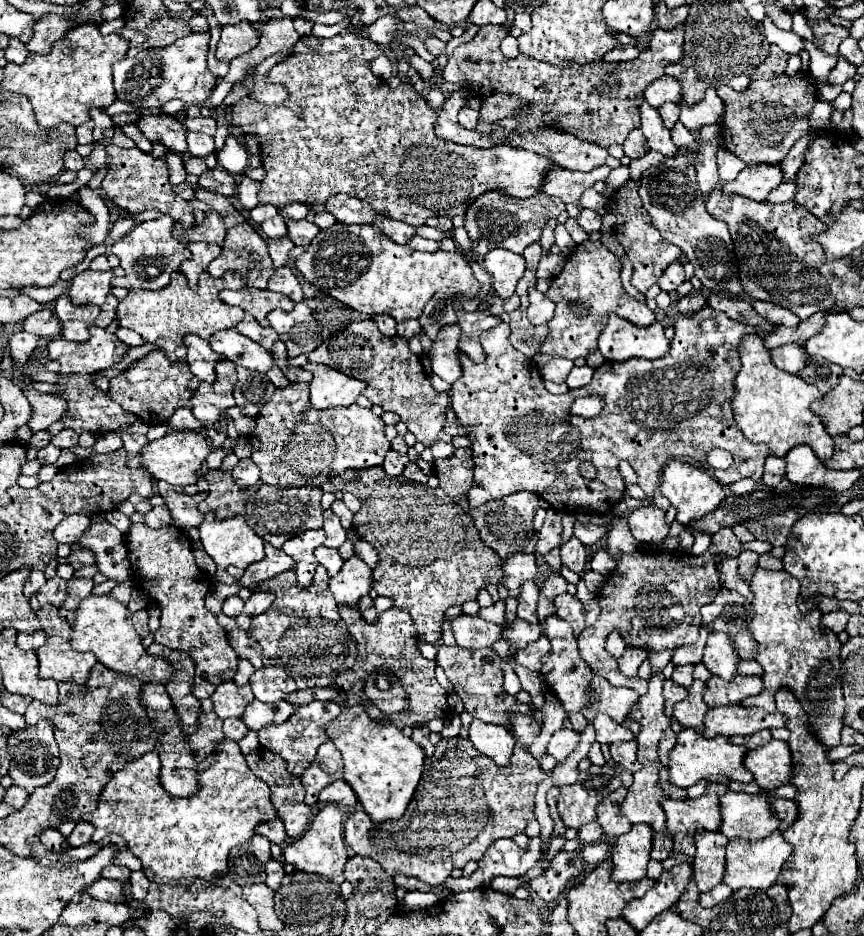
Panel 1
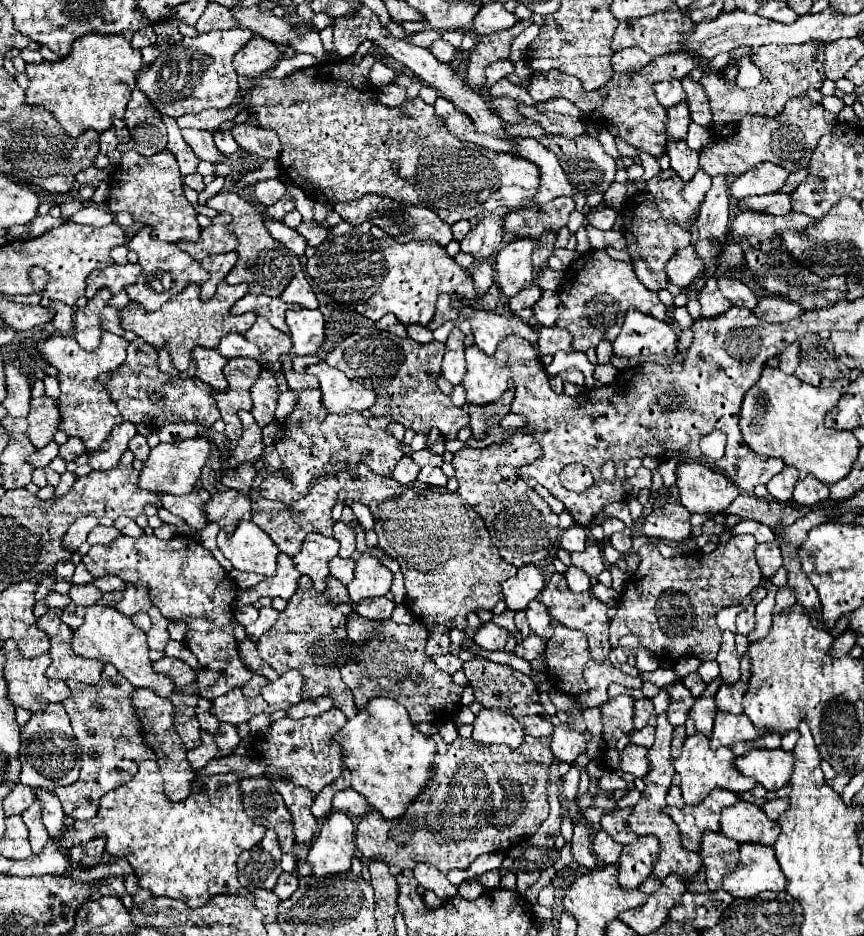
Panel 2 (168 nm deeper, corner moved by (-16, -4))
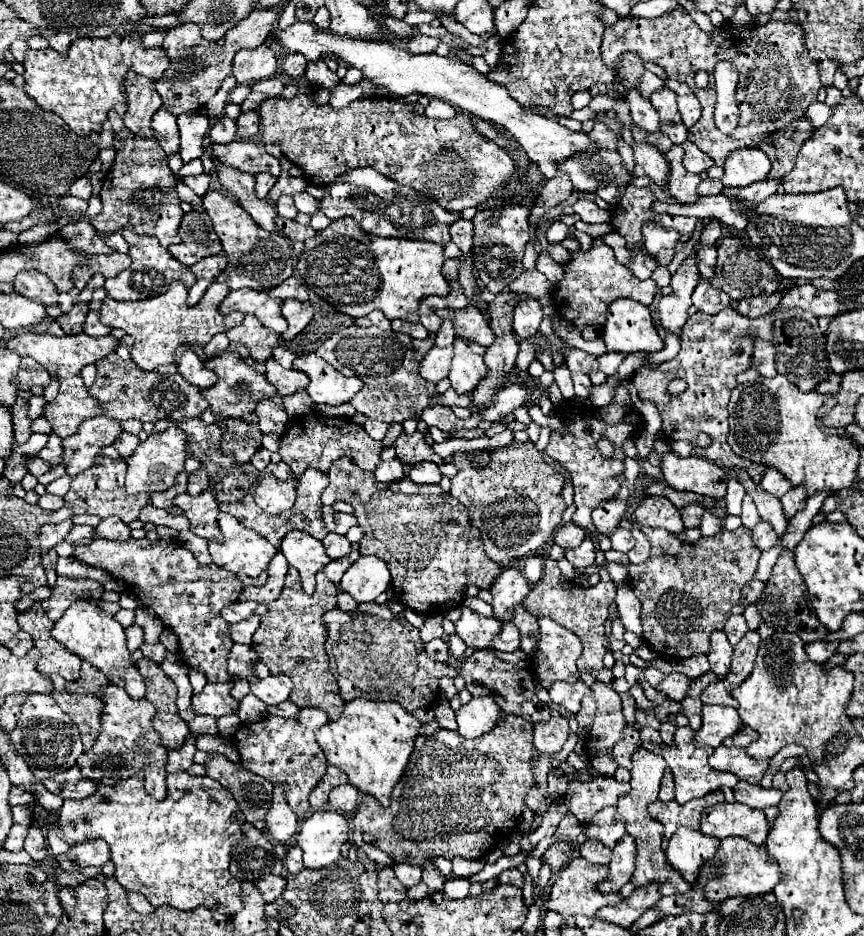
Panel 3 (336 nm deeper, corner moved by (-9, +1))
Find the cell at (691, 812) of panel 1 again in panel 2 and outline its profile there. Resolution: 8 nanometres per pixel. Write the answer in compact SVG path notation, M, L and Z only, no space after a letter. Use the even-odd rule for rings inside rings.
M712 789L712 791L708 793L708 797L704 797L698 805L684 805L682 809L666 805L666 807L664 807L664 813L670 815L670 817L674 819L674 823L680 827L682 841L700 843L704 831L720 831L720 813L722 813L722 809L728 807L728 805L734 805L736 801L738 801L738 795L736 795L736 793L732 793L732 791L728 791L728 789Z

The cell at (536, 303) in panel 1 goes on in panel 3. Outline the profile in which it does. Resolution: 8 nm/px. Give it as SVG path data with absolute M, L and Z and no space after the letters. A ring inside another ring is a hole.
M523 300L515 308L513 316L513 332L519 338L531 338L533 334L539 332L539 324L543 318L541 304L537 300Z

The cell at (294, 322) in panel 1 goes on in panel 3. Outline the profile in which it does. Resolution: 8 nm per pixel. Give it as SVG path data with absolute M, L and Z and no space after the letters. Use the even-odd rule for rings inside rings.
M285 300L283 302L283 316L289 322L287 332L281 336L283 340L293 340L313 318L313 306L309 302L299 300Z

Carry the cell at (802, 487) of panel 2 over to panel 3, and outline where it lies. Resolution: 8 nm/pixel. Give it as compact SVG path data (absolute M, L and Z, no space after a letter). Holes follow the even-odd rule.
M803 486L791 488L791 490L781 498L781 504L783 504L783 514L785 514L785 518L791 520L799 510L805 508L805 488L803 488Z

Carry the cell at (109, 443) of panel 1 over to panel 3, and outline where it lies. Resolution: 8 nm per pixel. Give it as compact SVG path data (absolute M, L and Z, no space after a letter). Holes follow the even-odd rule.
M95 416L83 420L73 436L61 440L65 472L73 478L79 472L91 468L95 456L103 450L103 446L113 444L121 432L121 422L109 416Z

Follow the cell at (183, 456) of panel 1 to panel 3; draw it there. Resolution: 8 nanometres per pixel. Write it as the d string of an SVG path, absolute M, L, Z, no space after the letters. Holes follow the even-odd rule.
M169 426L167 430L159 434L151 434L145 442L141 442L135 452L125 458L127 462L127 478L125 478L125 490L129 494L151 494L169 490L175 484L175 478L179 472L183 472L183 462L187 458L187 444L185 444L185 432L179 426Z

